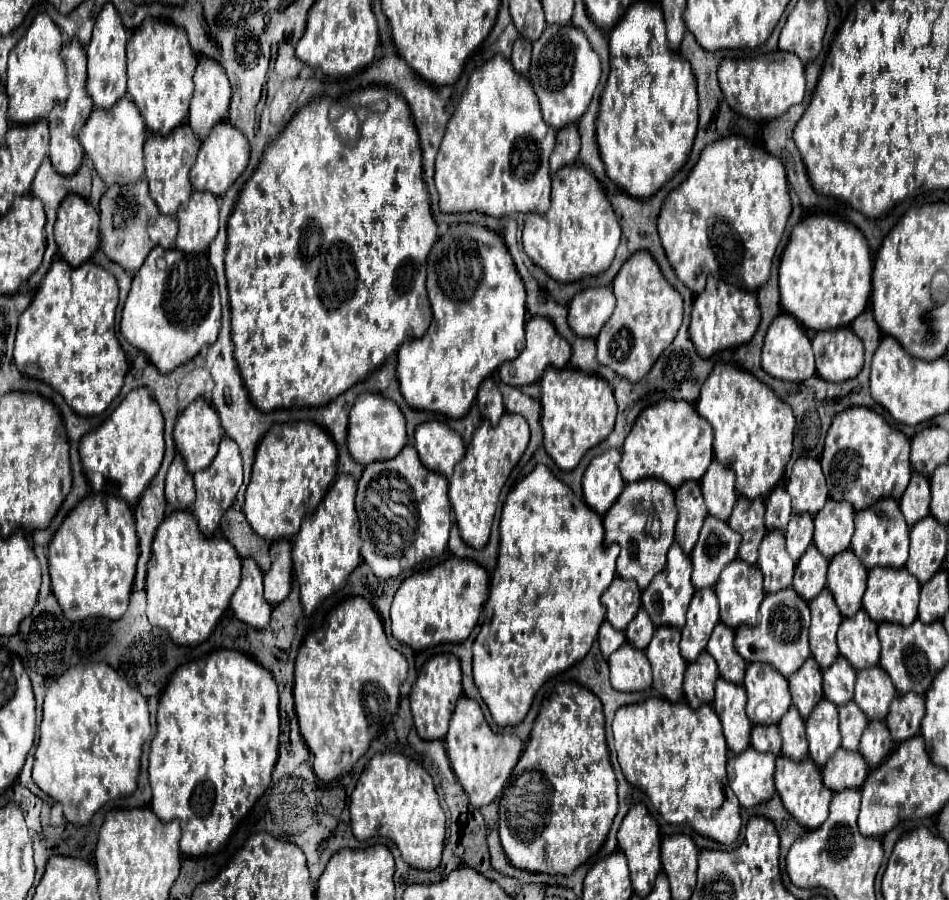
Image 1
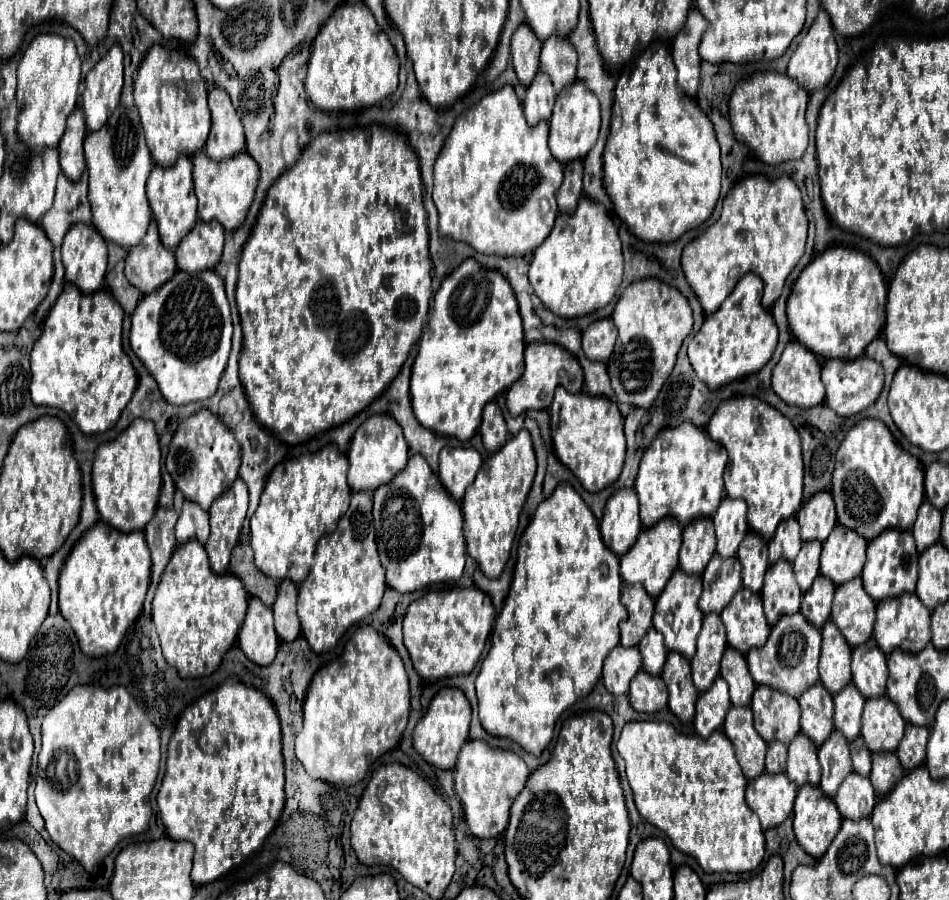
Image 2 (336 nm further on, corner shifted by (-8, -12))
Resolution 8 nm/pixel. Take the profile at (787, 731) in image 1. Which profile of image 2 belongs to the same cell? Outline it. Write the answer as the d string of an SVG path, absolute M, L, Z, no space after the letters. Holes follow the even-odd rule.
M797 734L789 744L787 778L797 786L819 784L821 766L817 762L817 746L803 734Z

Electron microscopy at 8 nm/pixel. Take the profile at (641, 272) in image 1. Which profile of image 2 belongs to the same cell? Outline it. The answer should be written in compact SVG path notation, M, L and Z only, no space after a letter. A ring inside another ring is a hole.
M639 280L623 290L611 320L619 330L615 352L607 362L611 388L619 402L649 408L669 378L677 352L693 328L691 306L679 290L659 280Z

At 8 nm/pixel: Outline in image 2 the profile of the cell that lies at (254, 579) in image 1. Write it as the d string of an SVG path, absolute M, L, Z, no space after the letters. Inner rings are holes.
M249 598L247 618L239 630L237 644L243 654L259 666L267 666L275 660L279 638L273 628L273 612L259 598Z

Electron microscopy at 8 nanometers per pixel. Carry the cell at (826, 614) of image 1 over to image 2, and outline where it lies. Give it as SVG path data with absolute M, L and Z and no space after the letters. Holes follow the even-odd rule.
M829 620L823 630L823 650L819 660L821 684L827 692L837 694L851 682L851 648L843 640L841 632Z

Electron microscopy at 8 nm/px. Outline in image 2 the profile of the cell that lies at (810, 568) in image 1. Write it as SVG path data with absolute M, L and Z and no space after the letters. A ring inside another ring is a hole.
M817 576L815 584L803 594L801 614L807 616L807 620L819 630L829 620L833 592L835 592L835 584L831 584L831 580L827 580L825 576Z

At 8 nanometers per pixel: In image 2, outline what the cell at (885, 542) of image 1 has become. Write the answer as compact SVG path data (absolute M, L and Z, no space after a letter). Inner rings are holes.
M889 528L889 530L881 532L867 546L867 562L865 562L865 568L861 574L863 588L875 602L879 602L887 596L901 596L905 592L915 592L917 558L919 558L919 552L915 548L915 542L913 542L913 536L909 530Z

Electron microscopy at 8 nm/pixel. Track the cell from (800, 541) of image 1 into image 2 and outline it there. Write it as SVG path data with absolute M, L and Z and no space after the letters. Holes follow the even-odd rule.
M803 542L803 548L793 562L795 578L797 578L803 592L807 592L811 588L813 580L819 576L819 556L821 556L819 542L811 542L811 544Z

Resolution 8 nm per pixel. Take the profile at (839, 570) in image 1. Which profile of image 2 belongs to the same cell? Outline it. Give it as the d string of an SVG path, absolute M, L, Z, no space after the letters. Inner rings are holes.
M853 578L837 586L831 620L851 648L865 644L871 638L871 628L875 624L875 600L863 592L861 578Z

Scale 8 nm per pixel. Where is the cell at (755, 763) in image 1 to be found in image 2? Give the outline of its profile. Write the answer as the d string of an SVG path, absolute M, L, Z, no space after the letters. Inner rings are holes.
M761 774L747 784L747 804L759 816L763 830L785 822L793 812L797 788L785 774Z

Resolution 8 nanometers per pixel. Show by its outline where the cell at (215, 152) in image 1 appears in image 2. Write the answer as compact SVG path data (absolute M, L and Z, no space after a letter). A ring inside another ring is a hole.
M197 152L193 156L193 186L199 200L197 208L199 218L217 220L225 230L239 228L253 202L257 180L259 180L259 166L251 156L247 156L247 152L241 152L221 162L211 160L205 152Z

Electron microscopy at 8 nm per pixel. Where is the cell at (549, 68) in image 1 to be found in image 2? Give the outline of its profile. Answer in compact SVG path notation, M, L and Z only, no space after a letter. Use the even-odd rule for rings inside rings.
M575 82L571 88L563 88L559 94L553 116L551 116L551 130L549 130L549 148L553 156L561 162L567 164L571 160L583 160L587 152L595 146L595 140L599 136L599 124L601 124L601 114L599 114L599 102L593 92L587 90L583 82Z

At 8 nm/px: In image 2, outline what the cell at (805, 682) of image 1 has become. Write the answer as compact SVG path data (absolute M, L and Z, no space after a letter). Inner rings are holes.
M813 684L799 696L801 706L801 734L813 744L821 746L833 732L833 696L823 684Z

